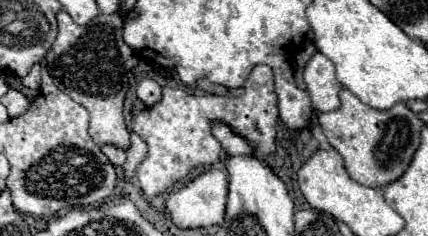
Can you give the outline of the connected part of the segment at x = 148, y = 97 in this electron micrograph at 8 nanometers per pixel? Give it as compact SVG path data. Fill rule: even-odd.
M144 78L144 80L138 84L136 94L138 94L138 98L140 98L146 106L154 106L154 104L160 102L160 98L162 98L162 88L160 88L160 84L158 84L156 80Z

